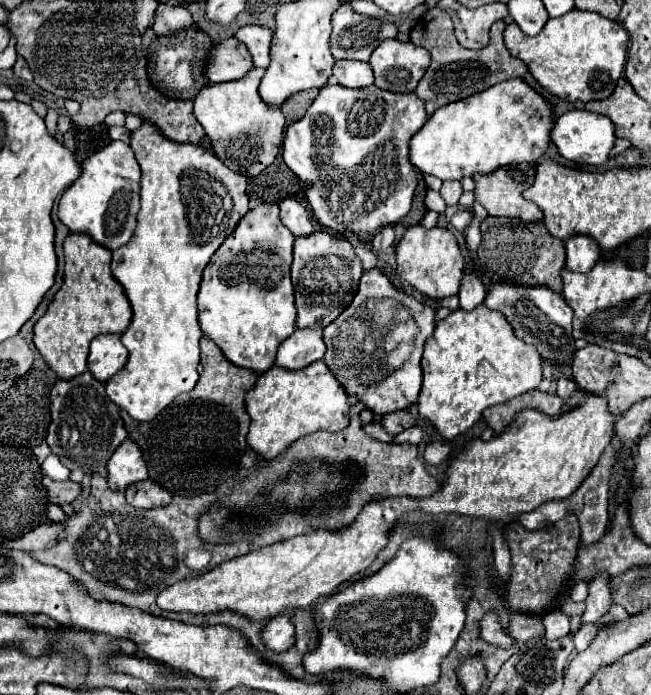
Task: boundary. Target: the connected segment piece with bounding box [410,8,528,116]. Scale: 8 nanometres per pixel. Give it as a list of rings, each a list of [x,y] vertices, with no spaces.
[[[432,8],[428,14],[424,14],[416,22],[416,26],[410,32],[410,40],[416,42],[418,46],[426,46],[432,54],[432,64],[416,88],[416,96],[420,100],[424,100],[428,116],[434,114],[434,110],[438,110],[440,106],[446,106],[450,102],[478,94],[478,92],[482,92],[482,90],[486,90],[498,82],[528,76],[526,64],[512,58],[510,52],[506,50],[504,38],[502,38],[504,28],[506,28],[506,24],[502,20],[494,22],[490,28],[490,44],[480,48],[480,50],[468,50],[468,48],[458,44],[458,40],[454,36],[452,18],[446,10]]]

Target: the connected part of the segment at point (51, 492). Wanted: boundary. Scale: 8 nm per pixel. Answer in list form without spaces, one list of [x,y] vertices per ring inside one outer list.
[[[48,476],[42,478],[42,488],[46,490],[46,498],[54,504],[70,504],[80,496],[80,484],[64,480],[64,482],[56,482]]]

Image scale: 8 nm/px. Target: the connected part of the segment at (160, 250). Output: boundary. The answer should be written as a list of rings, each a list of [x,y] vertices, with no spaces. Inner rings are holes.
[[[142,122],[142,126],[132,132],[130,146],[142,168],[140,212],[136,218],[136,230],[128,244],[112,252],[112,276],[122,284],[134,318],[122,334],[122,344],[130,352],[128,364],[106,382],[106,394],[134,420],[150,422],[178,394],[190,392],[198,382],[196,366],[200,362],[198,340],[202,330],[198,326],[196,294],[202,272],[212,254],[234,232],[236,224],[250,208],[246,178],[228,170],[208,148],[198,144],[178,144],[166,138],[152,122]]]

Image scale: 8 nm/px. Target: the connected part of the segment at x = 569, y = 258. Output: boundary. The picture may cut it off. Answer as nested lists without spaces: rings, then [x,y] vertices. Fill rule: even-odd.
[[[572,236],[564,242],[566,246],[566,268],[576,272],[588,272],[600,258],[598,244],[588,236]]]

